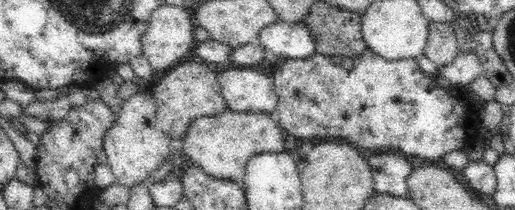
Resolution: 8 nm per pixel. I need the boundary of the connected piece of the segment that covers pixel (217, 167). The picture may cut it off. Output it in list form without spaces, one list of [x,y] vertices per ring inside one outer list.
[[[228,109],[223,113],[192,121],[183,139],[176,144],[176,149],[188,159],[188,164],[198,165],[207,175],[241,183],[248,161],[254,155],[285,151],[285,138],[286,132],[269,114],[237,113]]]

